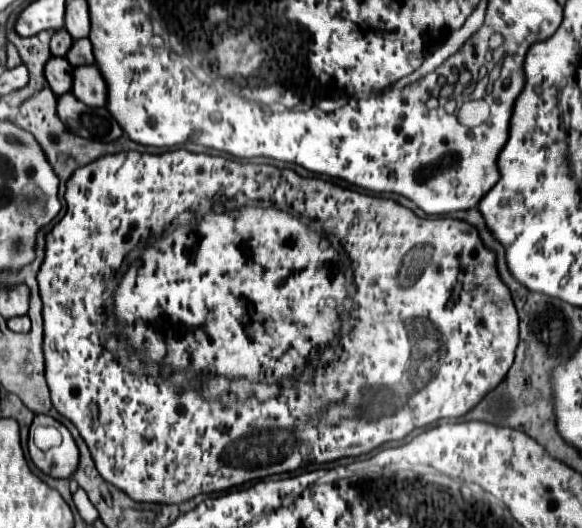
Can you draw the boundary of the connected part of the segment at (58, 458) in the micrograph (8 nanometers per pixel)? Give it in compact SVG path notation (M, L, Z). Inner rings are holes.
M36 416L31 425L30 431L32 434L33 428L38 426L55 426L61 436L63 436L63 442L61 446L55 446L55 448L49 448L49 450L39 450L35 444L33 444L33 438L29 442L29 456L33 460L33 464L43 470L45 474L51 474L55 478L69 478L75 468L77 468L77 462L79 462L79 450L75 446L75 440L71 438L69 430L53 420L51 417L41 417Z

